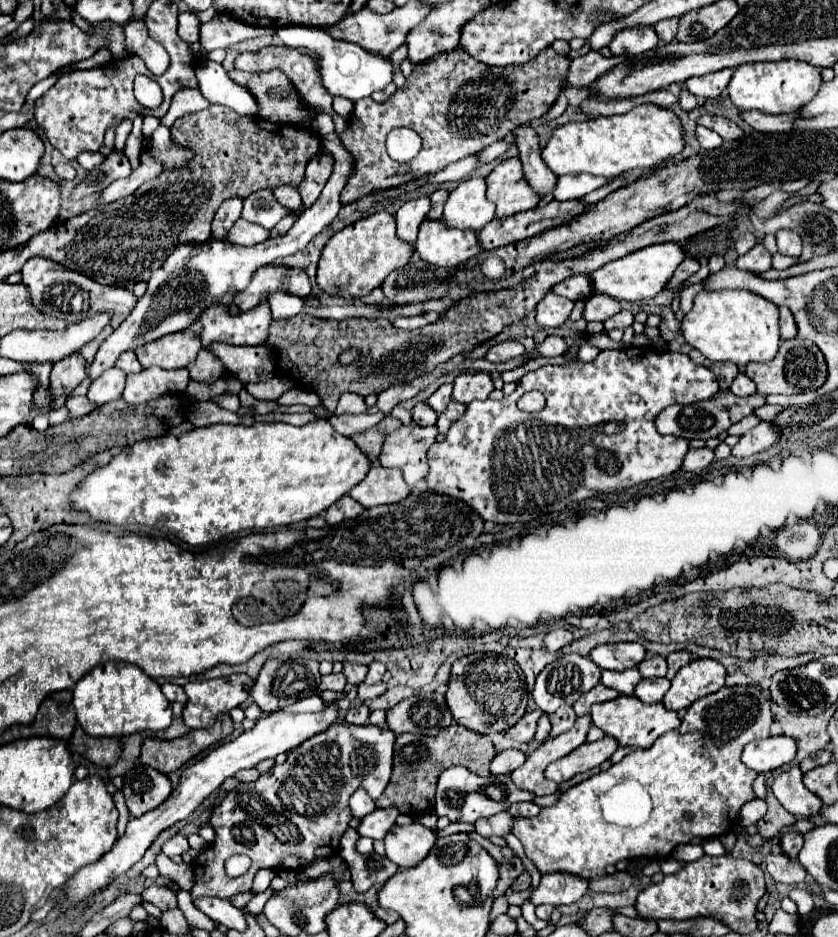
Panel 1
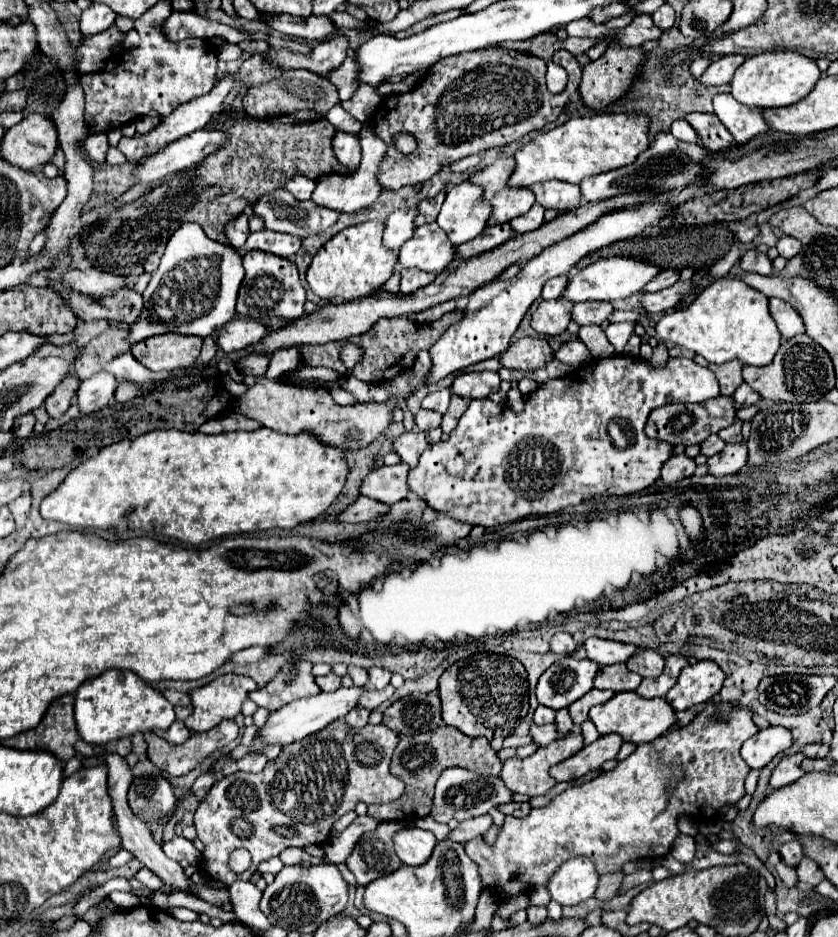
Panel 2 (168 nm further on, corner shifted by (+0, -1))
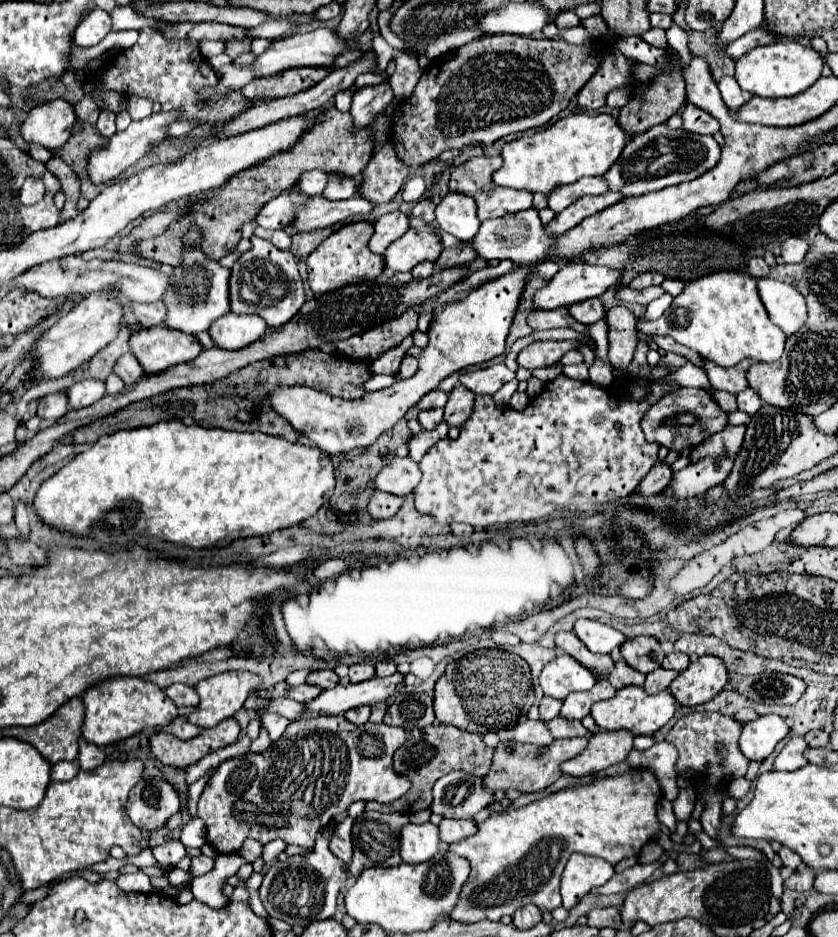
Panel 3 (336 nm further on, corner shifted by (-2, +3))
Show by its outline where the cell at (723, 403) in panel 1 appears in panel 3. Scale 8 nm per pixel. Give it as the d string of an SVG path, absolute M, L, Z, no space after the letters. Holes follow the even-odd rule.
M678 388L676 392L662 396L656 404L648 408L648 412L642 418L642 430L648 442L656 442L670 450L698 446L712 434L720 432L726 424L726 412L722 412L718 404L712 400L712 396L700 388Z

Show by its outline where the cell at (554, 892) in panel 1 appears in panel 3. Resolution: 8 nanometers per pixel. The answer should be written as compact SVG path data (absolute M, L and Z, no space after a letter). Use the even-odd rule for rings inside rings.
M572 854L562 874L564 908L574 908L592 888L606 884L614 876L614 866L598 856Z

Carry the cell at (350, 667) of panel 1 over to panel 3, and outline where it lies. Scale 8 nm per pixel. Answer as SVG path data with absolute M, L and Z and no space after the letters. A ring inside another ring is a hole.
M368 662L352 664L352 666L350 666L350 674L348 674L350 682L364 682L364 680L370 680L370 678L374 678L374 676L376 676L376 670L374 670L374 666L368 664Z

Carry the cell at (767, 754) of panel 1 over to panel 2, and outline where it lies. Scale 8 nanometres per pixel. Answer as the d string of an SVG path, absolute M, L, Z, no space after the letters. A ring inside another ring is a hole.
M772 726L766 730L758 730L750 740L742 744L742 758L752 770L764 768L768 762L772 762L778 754L786 752L792 746L792 734L790 730L782 726Z

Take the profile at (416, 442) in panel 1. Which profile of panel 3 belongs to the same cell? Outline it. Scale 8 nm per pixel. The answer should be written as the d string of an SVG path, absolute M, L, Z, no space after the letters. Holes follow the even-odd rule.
M442 422L442 424L438 424L434 430L430 430L430 432L420 432L420 434L416 434L416 436L412 436L412 440L410 440L410 444L408 444L408 448L410 448L410 456L416 460L416 462L420 462L422 460L422 454L434 444L434 442L438 442L440 438L444 438L448 434L448 424L446 422Z

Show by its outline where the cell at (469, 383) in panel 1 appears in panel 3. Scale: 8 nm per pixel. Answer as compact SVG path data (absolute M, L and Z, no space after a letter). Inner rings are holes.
M504 362L460 374L460 382L468 390L472 390L474 394L490 394L490 396L510 380L514 380L514 372L508 370Z

